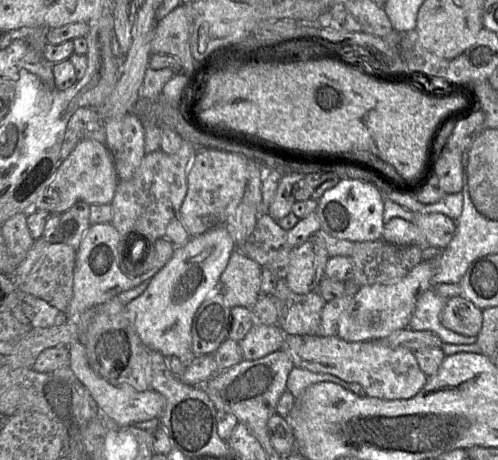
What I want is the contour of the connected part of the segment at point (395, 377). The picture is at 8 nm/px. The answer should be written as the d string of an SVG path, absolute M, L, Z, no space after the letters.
M286 335L281 350L290 356L295 368L298 367L298 353L305 353L306 357L312 356L312 361L320 361L324 367L321 373L334 375L348 383L357 383L364 388L367 396L382 400L410 399L421 391L428 378L419 367L414 351L390 346L383 339L350 343L337 336Z

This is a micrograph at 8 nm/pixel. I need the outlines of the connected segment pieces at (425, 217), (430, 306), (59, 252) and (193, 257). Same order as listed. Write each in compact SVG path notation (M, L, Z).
M414 213L413 223L424 234L424 246L445 249L456 232L456 220L442 213Z
M431 287L421 294L409 322L409 328L436 334L443 343L467 345L475 343L477 336L464 336L447 329L440 320L444 300Z
M43 238L34 241L25 260L11 276L17 289L46 301L62 313L68 310L73 295L73 276L77 250L63 243L50 243Z
M217 225L189 241L176 246L170 260L152 278L147 289L126 305L126 313L133 324L141 342L152 351L164 357L176 356L187 363L195 358L192 352L191 327L193 317L200 305L215 292L220 292L220 278L229 259L236 249L235 243L225 225Z

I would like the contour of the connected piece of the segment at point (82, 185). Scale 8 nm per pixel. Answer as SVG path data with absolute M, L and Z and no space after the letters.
M90 139L83 140L61 162L53 181L38 198L34 209L47 211L50 214L62 214L78 202L84 202L90 206L110 204L117 185L117 172L106 144Z

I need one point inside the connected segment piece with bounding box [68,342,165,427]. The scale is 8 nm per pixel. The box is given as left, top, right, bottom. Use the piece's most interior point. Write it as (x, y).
(126, 406)

